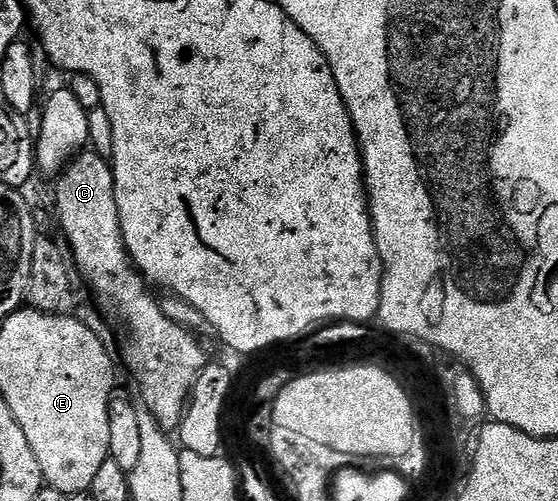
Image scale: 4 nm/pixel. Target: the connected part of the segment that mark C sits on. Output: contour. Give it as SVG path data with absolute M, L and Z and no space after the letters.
M94 149L84 150L75 156L73 162L58 176L55 187L55 207L59 210L59 223L67 234L65 240L73 263L87 278L91 291L99 295L99 303L111 315L116 315L127 326L127 340L123 343L123 355L143 390L143 399L149 410L155 414L154 421L167 429L175 429L182 424L189 406L191 392L199 376L207 370L209 360L207 351L199 344L200 336L174 323L162 312L160 300L151 296L152 288L145 282L144 276L137 270L123 238L123 228L119 218L119 200L115 190L115 173L110 162Z

